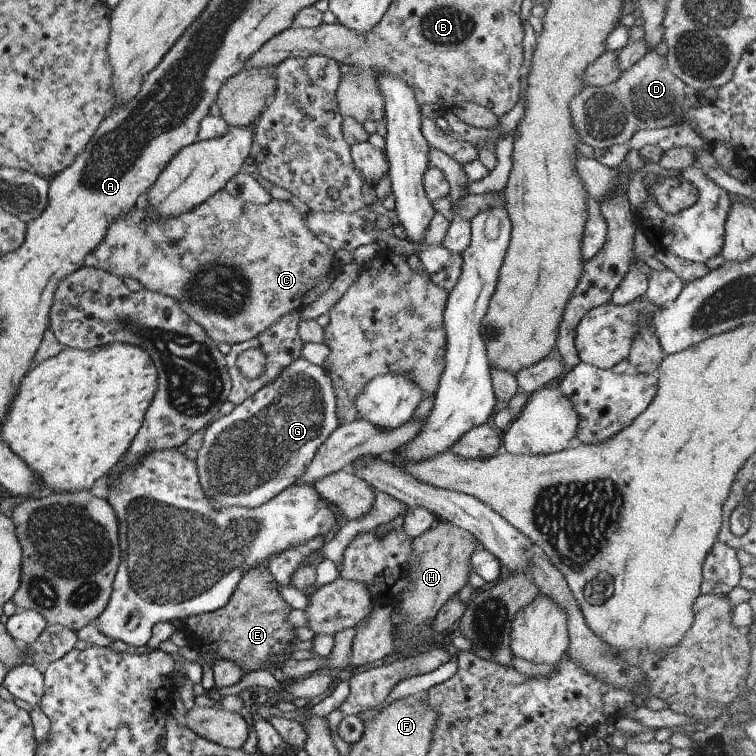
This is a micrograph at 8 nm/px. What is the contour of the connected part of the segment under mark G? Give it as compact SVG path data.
M302 356L295 358L273 382L265 384L253 396L235 405L229 414L217 416L204 428L203 442L194 459L203 494L211 498L215 510L231 506L253 508L265 504L303 476L317 447L339 425L335 391L326 371Z

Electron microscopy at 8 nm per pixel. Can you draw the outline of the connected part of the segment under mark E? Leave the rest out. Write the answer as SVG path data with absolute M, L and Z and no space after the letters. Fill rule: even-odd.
M252 566L251 570L248 570L239 580L231 598L224 607L207 614L189 616L181 623L180 629L186 635L188 645L200 655L199 660L202 659L210 667L213 666L213 656L221 656L221 658L231 660L237 666L241 666L241 670L245 673L268 669L276 674L276 668L271 669L270 667L277 667L283 660L290 658L289 642L297 639L295 627L287 622L287 614L290 609L277 592L277 583L266 566Z

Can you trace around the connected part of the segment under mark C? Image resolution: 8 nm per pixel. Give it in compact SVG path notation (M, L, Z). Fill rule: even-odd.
M223 188L218 190L203 201L203 204L195 206L185 212L185 214L179 214L179 216L157 216L157 218L147 216L149 210L144 207L143 203L139 203L137 206L133 207L125 216L121 216L119 220L107 224L107 232L103 236L103 240L97 244L97 246L90 252L95 256L97 260L97 269L109 272L117 278L133 278L137 280L139 284L142 284L147 290L153 290L153 292L159 292L165 296L171 296L179 308L191 317L191 320L195 320L203 332L211 338L214 343L227 342L227 344L232 345L235 343L240 343L247 341L251 338L255 338L258 334L261 334L265 328L269 328L273 322L277 322L277 319L291 310L300 311L307 304L315 302L318 296L321 296L333 279L335 274L333 274L333 254L334 250L331 250L329 246L323 244L318 238L315 238L307 224L305 224L305 214L299 212L297 208L293 208L289 201L281 201L277 199L271 199L268 203L262 205L256 205L250 202L245 202L244 200L237 200L233 196L229 196L229 193Z

